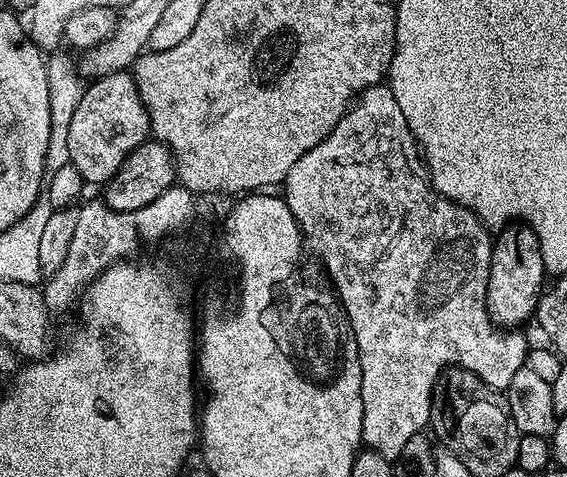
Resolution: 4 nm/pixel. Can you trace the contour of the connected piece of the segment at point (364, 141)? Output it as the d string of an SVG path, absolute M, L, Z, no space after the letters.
M391 85L371 86L355 95L354 104L345 110L336 127L318 145L310 148L310 152L306 152L306 156L302 156L302 160L298 160L294 168L290 168L282 183L282 197L288 203L290 212L294 212L296 222L300 225L300 233L309 237L328 260L333 278L336 278L337 286L340 286L348 309L351 310L352 320L360 337L364 363L362 436L363 445L367 449L378 452L378 456L386 456L389 460L395 460L401 454L402 448L410 441L410 436L421 433L431 423L432 390L440 373L449 366L460 366L474 372L494 391L507 391L510 380L514 380L514 372L526 365L530 343L520 335L519 329L501 328L488 315L486 288L490 280L493 235L473 210L450 201L432 186L422 151L410 132L410 124L406 124L406 116L402 116L402 108L398 108L398 100L394 100Z

